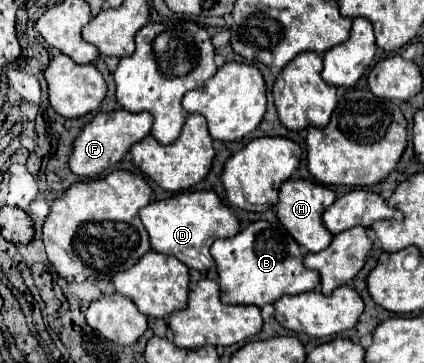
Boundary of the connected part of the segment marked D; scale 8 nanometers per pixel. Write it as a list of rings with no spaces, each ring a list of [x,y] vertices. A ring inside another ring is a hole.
[[[210,190],[182,192],[166,200],[152,202],[140,210],[140,220],[150,234],[150,246],[154,252],[176,256],[182,264],[194,270],[208,270],[214,266],[210,246],[218,238],[234,236],[240,230],[240,222],[234,212]]]

